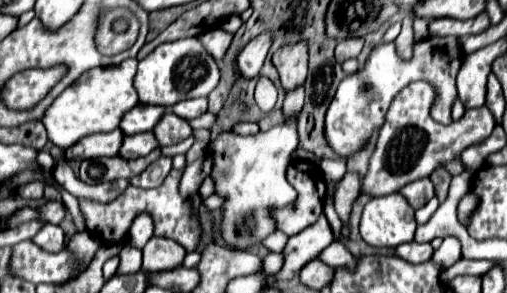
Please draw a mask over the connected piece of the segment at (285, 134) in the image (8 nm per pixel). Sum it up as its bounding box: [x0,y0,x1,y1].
[209,116,297,250]

